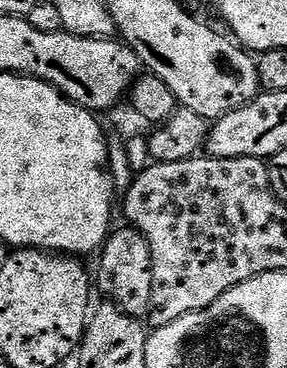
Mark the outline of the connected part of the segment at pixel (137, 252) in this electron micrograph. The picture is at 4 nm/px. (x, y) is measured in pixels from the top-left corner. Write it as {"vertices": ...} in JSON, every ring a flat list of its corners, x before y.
{"vertices":[[123,225,120,231,118,228,108,235,98,259,98,294,100,291,103,297,114,303,116,307,120,307,125,313,129,313,134,319,146,320,150,316,153,301,153,261,147,238,135,227]]}

